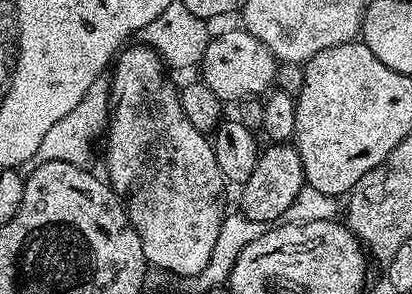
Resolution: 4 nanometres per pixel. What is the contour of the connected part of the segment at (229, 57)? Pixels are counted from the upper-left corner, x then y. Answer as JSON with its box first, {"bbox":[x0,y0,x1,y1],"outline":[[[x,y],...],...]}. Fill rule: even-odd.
{"bbox":[198,26,278,102],"outline":[[[236,26],[229,32],[218,33],[217,36],[215,33],[209,39],[206,54],[198,65],[198,76],[206,86],[210,86],[210,90],[214,90],[214,94],[218,94],[222,102],[243,102],[259,97],[259,92],[267,93],[277,83],[278,61],[269,48],[262,46],[262,42],[254,38],[254,34]]]}

